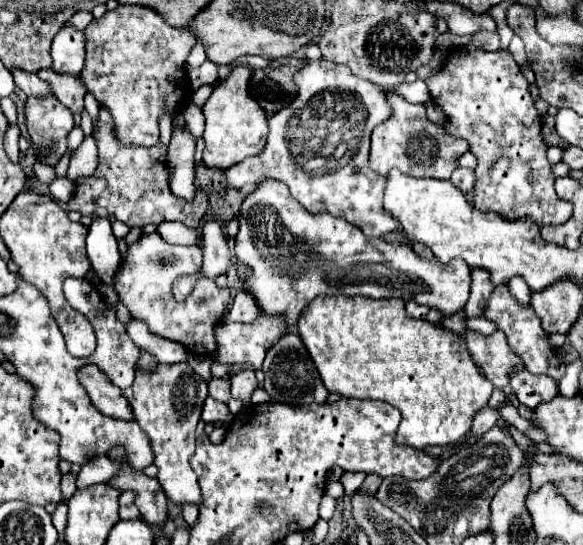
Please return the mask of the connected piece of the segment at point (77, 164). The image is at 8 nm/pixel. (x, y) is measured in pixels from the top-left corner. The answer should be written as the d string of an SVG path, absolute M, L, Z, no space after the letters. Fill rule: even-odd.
M86 136L84 142L78 146L78 150L70 158L70 168L68 168L68 178L76 180L78 176L90 176L94 174L98 166L96 158L96 142L92 136Z

